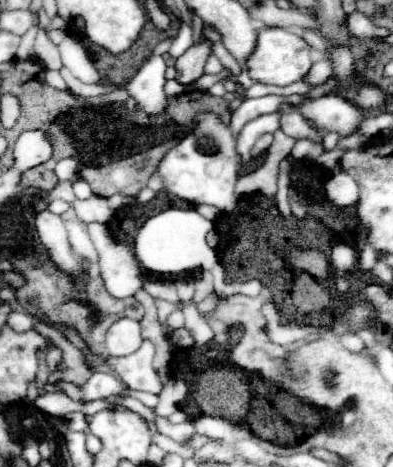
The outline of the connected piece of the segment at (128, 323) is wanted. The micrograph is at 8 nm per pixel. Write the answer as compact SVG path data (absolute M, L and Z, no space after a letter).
M119 319L107 331L107 355L123 357L137 351L143 343L141 327L133 319Z

